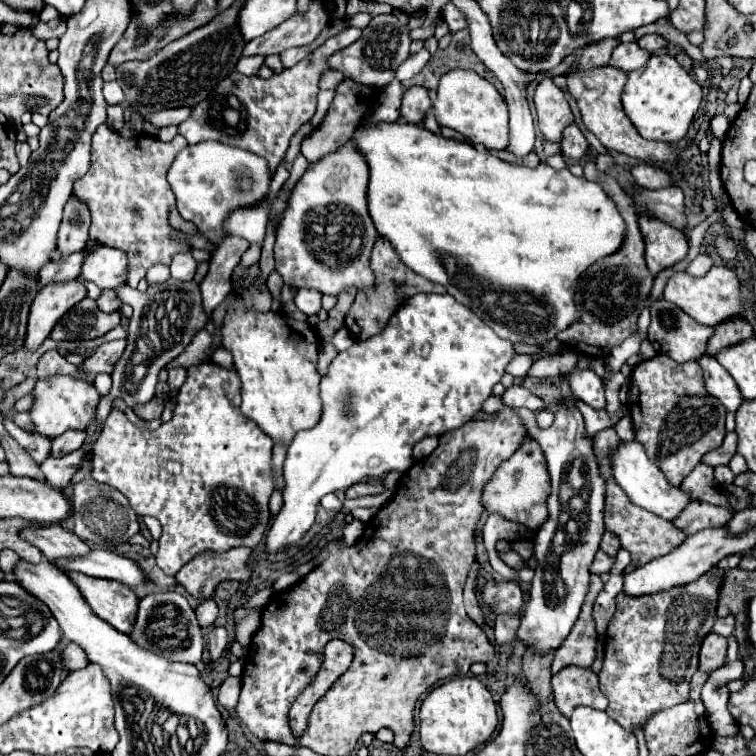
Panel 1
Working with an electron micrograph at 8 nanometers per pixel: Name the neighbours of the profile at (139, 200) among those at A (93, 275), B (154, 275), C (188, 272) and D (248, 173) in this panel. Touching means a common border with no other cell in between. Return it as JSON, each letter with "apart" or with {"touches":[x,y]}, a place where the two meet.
{"A":{"touches":[123,252]},"B":{"touches":[154,264]},"C":{"touches":[175,254]},"D":{"touches":[167,173]}}

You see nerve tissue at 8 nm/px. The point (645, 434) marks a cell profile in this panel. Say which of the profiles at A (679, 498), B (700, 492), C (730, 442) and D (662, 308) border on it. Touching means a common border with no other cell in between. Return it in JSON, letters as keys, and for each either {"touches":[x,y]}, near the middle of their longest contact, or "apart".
{"A":{"touches":[656,464]},"B":{"touches":[690,472]},"C":{"touches":[714,449]},"D":{"touches":[675,360]}}

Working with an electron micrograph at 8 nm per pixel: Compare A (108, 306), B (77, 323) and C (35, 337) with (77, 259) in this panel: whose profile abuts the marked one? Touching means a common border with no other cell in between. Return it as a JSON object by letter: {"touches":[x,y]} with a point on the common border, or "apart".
{"A":"apart","B":"apart","C":{"touches":[60,281]}}

